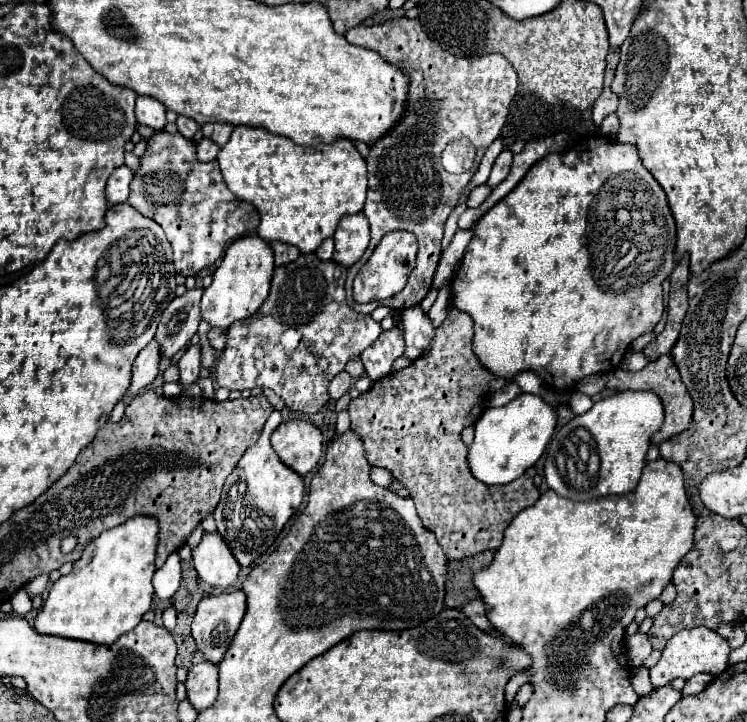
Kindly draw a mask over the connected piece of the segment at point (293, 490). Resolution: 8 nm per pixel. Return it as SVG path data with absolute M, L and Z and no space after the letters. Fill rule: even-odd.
M274 411L268 417L260 439L252 447L248 447L248 451L240 457L236 469L228 475L220 503L214 511L220 535L224 537L242 567L248 567L276 541L276 537L280 535L288 519L296 513L304 497L302 477L290 467L286 467L270 445L270 435L280 421L280 411Z

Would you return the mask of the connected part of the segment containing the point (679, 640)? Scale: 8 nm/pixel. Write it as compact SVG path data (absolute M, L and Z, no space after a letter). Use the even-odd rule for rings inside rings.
M694 627L694 629L684 629L678 631L676 635L670 637L666 643L660 661L650 669L650 681L654 687L664 687L672 679L682 677L690 679L698 673L710 673L710 675L720 675L728 667L728 655L730 655L730 645L724 637L720 637L716 631L706 629L706 627Z

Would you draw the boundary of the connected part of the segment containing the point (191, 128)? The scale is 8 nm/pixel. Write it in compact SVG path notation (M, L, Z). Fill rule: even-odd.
M178 115L176 125L178 125L178 131L180 131L186 139L192 139L194 133L198 131L198 127L200 127L196 121L192 121L190 117L184 117L184 115Z

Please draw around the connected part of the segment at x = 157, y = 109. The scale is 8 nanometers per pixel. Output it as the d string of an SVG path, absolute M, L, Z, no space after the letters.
M138 95L136 97L136 119L138 123L160 131L166 125L166 107L154 97Z

